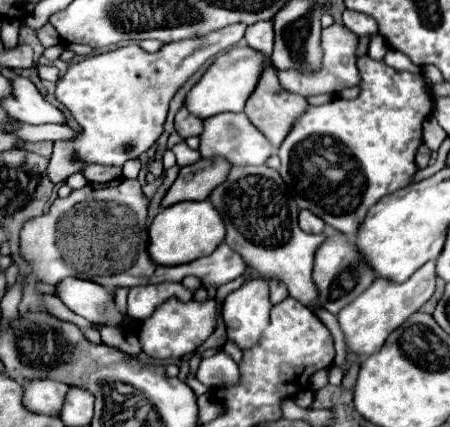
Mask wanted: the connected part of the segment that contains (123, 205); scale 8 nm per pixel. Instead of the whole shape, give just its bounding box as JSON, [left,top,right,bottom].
[20,178,246,288]

